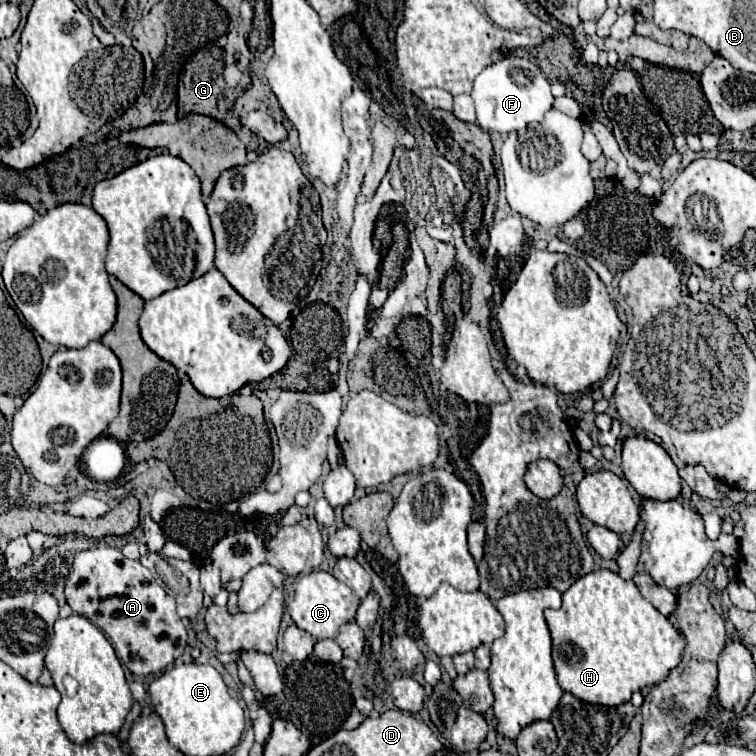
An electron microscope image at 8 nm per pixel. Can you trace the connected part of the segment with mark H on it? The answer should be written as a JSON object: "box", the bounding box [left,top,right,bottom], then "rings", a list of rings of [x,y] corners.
{"box":[545,570,685,706],"rings":[[[593,570],[579,578],[563,592],[559,610],[545,610],[545,620],[553,638],[553,666],[559,686],[575,698],[599,706],[621,706],[631,700],[633,692],[659,684],[679,664],[685,644],[667,616],[655,610],[631,580],[627,582],[611,570]]]}

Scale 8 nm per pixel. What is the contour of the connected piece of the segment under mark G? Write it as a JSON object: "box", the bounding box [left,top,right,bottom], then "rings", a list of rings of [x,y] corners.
{"box":[177,46,259,150],"rings":[[[209,46],[205,50],[199,50],[187,64],[185,64],[185,70],[183,70],[183,76],[181,76],[181,82],[179,82],[179,90],[177,90],[177,106],[179,106],[179,116],[185,116],[185,114],[205,114],[209,118],[215,118],[219,120],[221,124],[229,126],[237,136],[239,140],[247,146],[247,150],[257,150],[259,148],[259,140],[257,136],[245,128],[239,118],[233,114],[233,108],[231,108],[231,100],[227,98],[227,90],[225,90],[225,80],[223,80],[223,50],[219,46]]]}

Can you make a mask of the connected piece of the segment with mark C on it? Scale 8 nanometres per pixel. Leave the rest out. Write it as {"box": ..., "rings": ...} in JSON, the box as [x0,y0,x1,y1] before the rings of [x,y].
{"box":[287,570,359,640],"rings":[[[313,570],[307,576],[299,578],[293,584],[293,592],[287,596],[287,612],[291,614],[293,622],[301,630],[309,632],[315,640],[335,638],[343,624],[355,620],[357,606],[359,606],[359,600],[353,596],[351,588],[323,570]]]}

